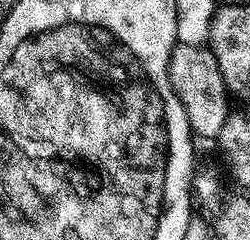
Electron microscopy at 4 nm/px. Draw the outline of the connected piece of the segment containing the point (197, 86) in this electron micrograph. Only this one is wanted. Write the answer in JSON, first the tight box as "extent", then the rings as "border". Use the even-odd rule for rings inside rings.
{"extent":[168,43,230,138],"border":[[[177,43],[170,55],[168,78],[186,111],[186,119],[190,123],[193,134],[197,138],[219,138],[230,112],[230,102],[228,89],[224,86],[224,80],[218,71],[218,63],[211,50],[206,47]]]}

